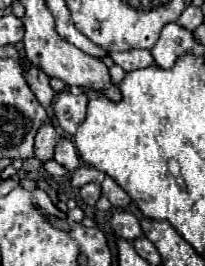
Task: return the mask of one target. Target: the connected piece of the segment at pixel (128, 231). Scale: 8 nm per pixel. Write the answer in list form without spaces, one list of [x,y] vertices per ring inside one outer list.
[[[124,210],[114,212],[114,216],[110,220],[110,226],[112,226],[112,230],[118,238],[124,238],[124,240],[130,240],[130,242],[144,236],[144,232],[140,228],[140,220],[134,214],[124,212]]]

